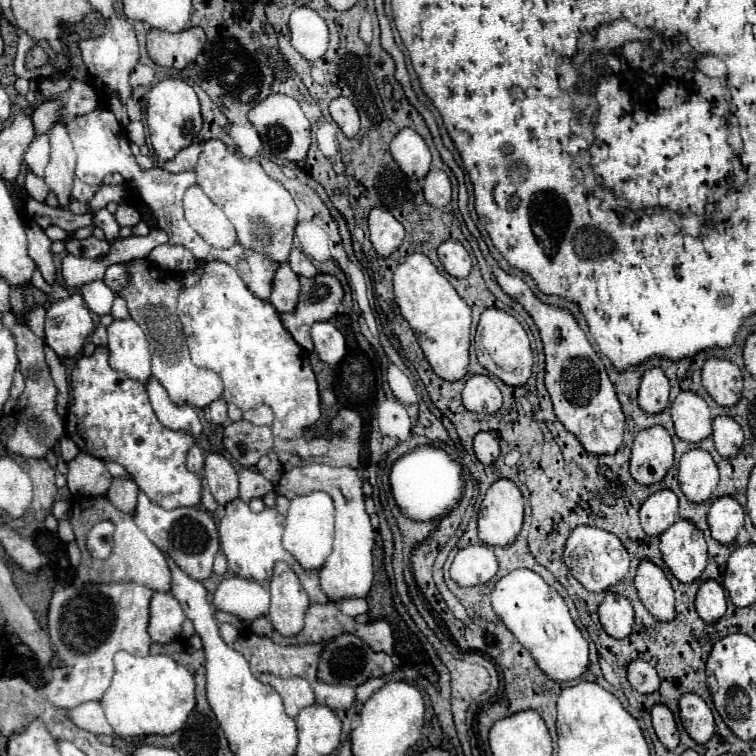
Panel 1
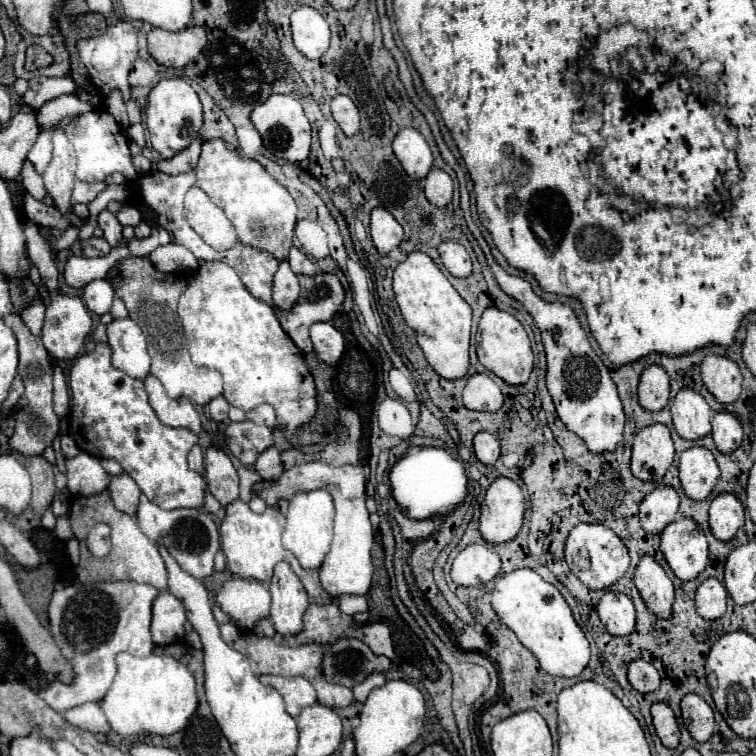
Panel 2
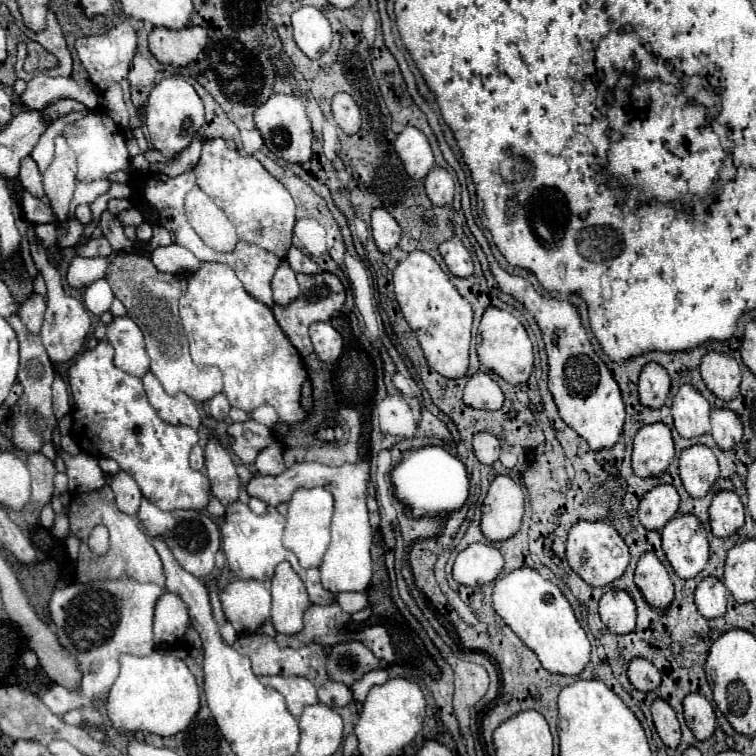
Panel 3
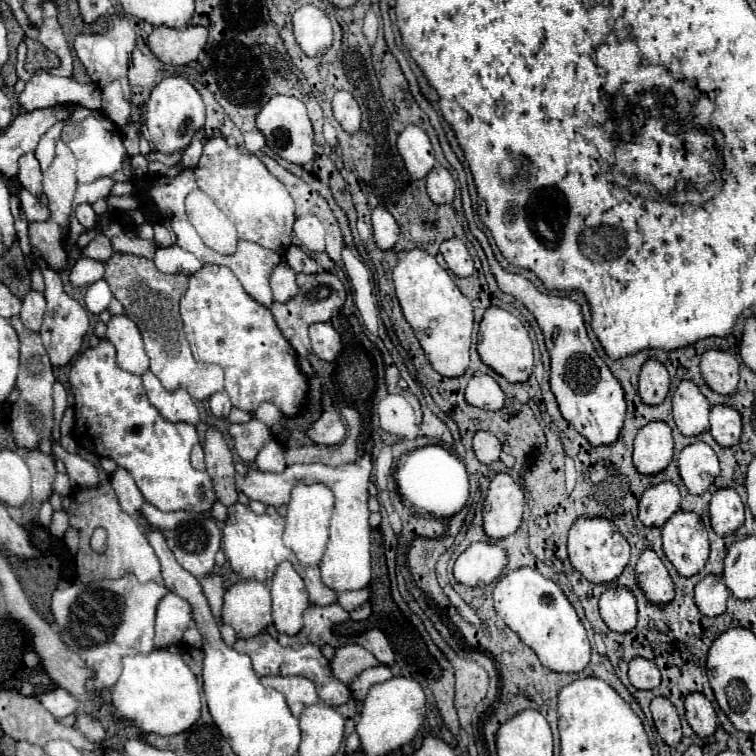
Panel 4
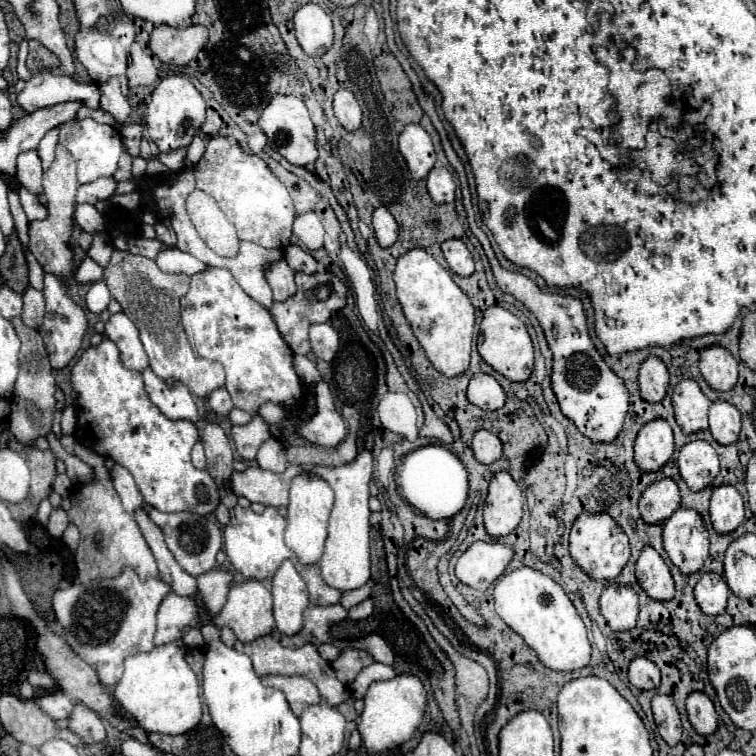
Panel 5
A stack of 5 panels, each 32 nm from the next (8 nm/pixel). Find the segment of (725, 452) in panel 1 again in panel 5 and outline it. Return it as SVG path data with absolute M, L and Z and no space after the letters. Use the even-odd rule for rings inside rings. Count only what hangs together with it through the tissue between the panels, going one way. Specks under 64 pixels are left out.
M726 400L710 404L710 432L716 442L732 444L740 434L740 412Z

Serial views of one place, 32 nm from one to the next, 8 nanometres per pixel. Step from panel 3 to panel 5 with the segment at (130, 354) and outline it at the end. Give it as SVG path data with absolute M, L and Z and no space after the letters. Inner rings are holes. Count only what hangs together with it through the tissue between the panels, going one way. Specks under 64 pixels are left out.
M122 312L112 314L110 320L106 322L106 332L104 332L116 346L120 348L120 356L126 368L132 370L144 370L148 366L148 356L142 348L142 342L138 338L138 328L130 322L130 318Z

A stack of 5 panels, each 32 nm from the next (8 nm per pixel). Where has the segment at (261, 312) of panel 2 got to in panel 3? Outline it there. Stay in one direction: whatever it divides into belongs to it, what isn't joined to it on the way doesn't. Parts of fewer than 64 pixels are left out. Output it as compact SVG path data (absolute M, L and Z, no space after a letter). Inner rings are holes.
M216 262L202 264L200 270L188 278L188 290L180 298L180 318L188 338L188 350L192 354L192 360L196 360L198 366L218 366L222 370L224 394L228 396L232 406L244 412L252 412L260 404L268 402L278 410L278 416L284 422L304 420L308 410L312 410L312 384L308 380L308 372L302 366L298 350L282 334L272 310L266 304L254 300L244 290L232 268Z

